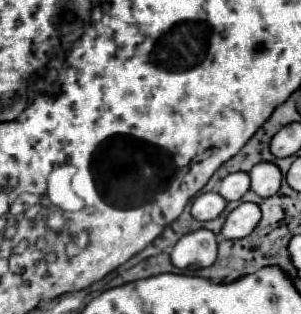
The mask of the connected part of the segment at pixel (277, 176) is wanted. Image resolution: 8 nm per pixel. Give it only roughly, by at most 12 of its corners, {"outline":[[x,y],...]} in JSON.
{"outline":[[262,161],[250,171],[252,191],[270,197],[280,189],[282,171]]}

